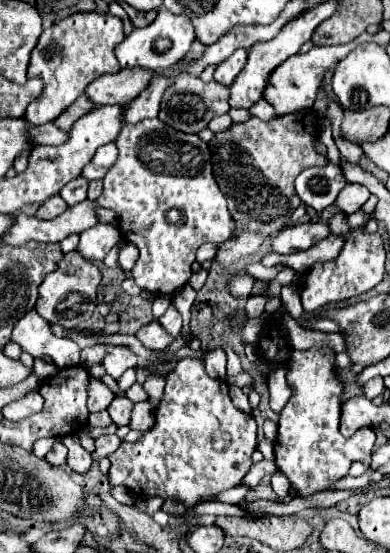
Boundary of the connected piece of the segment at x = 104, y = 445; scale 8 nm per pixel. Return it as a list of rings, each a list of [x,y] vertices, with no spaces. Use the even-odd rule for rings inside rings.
[[[116,434],[100,436],[100,438],[96,438],[96,454],[98,454],[100,458],[110,456],[112,452],[116,452],[116,448],[120,446],[120,442],[122,442],[122,440],[120,440]]]

